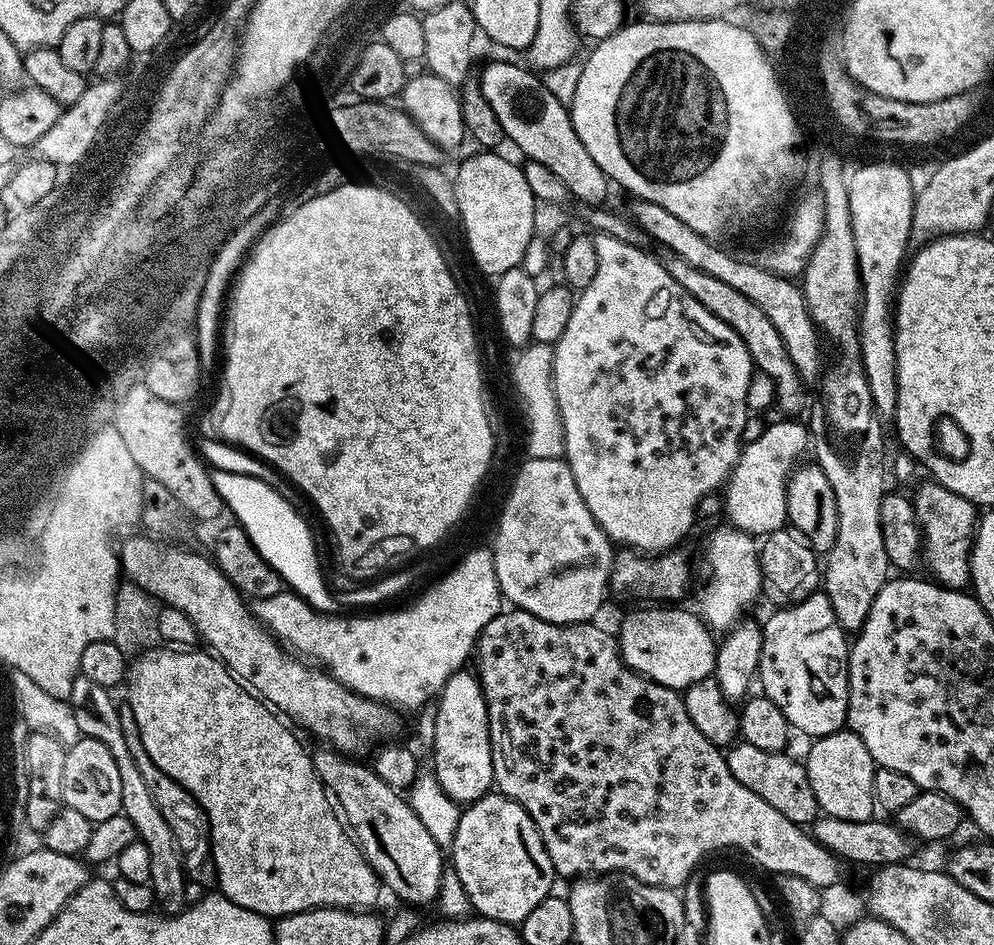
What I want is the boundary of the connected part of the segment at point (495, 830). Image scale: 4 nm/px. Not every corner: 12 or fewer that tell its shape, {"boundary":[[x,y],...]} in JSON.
{"boundary":[[499,794],[450,849],[481,917],[519,926],[557,879],[530,814]]}

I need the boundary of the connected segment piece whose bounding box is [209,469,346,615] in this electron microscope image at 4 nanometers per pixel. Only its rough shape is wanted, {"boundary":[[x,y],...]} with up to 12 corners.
{"boundary":[[260,479],[211,482],[281,581],[319,612],[328,588],[304,514]]}

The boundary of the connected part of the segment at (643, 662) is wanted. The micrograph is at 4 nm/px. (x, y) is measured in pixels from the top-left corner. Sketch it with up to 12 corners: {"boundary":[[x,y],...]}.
{"boundary":[[684,606],[620,624],[639,676],[683,690],[716,671],[717,641]]}

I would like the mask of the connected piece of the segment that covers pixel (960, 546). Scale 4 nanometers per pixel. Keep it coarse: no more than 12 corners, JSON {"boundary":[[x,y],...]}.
{"boundary":[[918,485],[910,496],[935,583],[967,589],[977,505]]}

